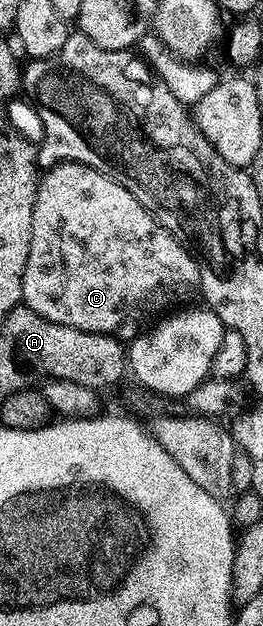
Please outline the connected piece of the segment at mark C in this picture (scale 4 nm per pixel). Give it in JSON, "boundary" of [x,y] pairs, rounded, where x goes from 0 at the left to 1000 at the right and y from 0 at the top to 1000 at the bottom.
{"boundary":[[[217,262],[148,286],[137,323],[122,335],[122,380],[106,393],[106,419],[91,425],[84,446],[84,486],[137,502],[152,502],[152,508],[183,508],[183,514],[213,514],[228,521],[259,521],[308,530],[376,530],[399,537],[441,537],[468,546],[490,546],[529,535],[544,522],[536,518],[551,511],[582,513],[635,495],[734,481],[722,478],[745,473],[757,460],[749,414],[654,372],[597,358],[586,345],[563,335],[548,335],[548,329],[532,329],[532,323],[517,323],[517,316],[502,316],[502,310],[487,310],[471,297],[456,297],[426,284],[316,262]]]}

